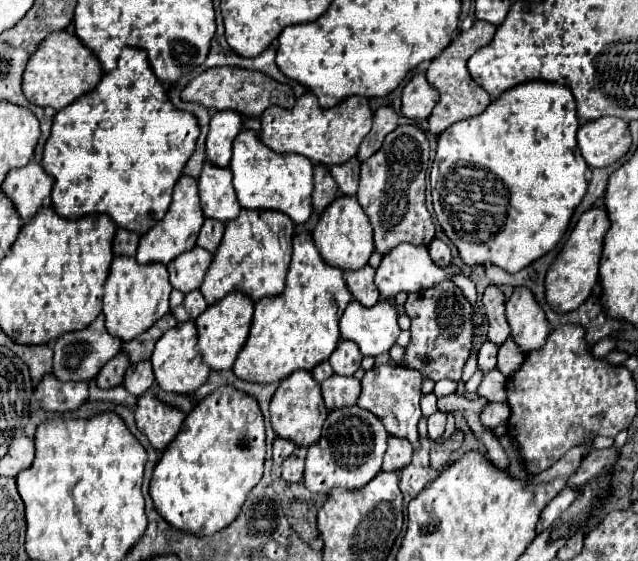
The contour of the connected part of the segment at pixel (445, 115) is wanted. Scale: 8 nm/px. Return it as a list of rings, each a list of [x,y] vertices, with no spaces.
[[[475,21],[471,29],[459,33],[457,39],[455,39],[449,47],[445,47],[445,49],[439,53],[439,57],[435,57],[435,59],[431,61],[431,65],[429,65],[429,69],[427,69],[427,81],[429,81],[429,85],[433,85],[433,87],[439,91],[439,95],[441,95],[441,101],[435,105],[433,113],[431,113],[429,119],[427,119],[427,121],[429,121],[429,131],[431,131],[433,135],[443,133],[447,127],[451,127],[451,125],[457,123],[457,121],[463,121],[463,119],[469,119],[469,117],[475,117],[475,115],[483,113],[483,111],[487,109],[487,105],[491,103],[489,93],[487,93],[485,89],[481,89],[481,87],[471,79],[471,75],[469,75],[469,71],[467,71],[467,61],[469,61],[469,57],[471,57],[477,49],[485,47],[485,45],[493,39],[495,29],[497,29],[497,27],[491,25],[491,23]]]

